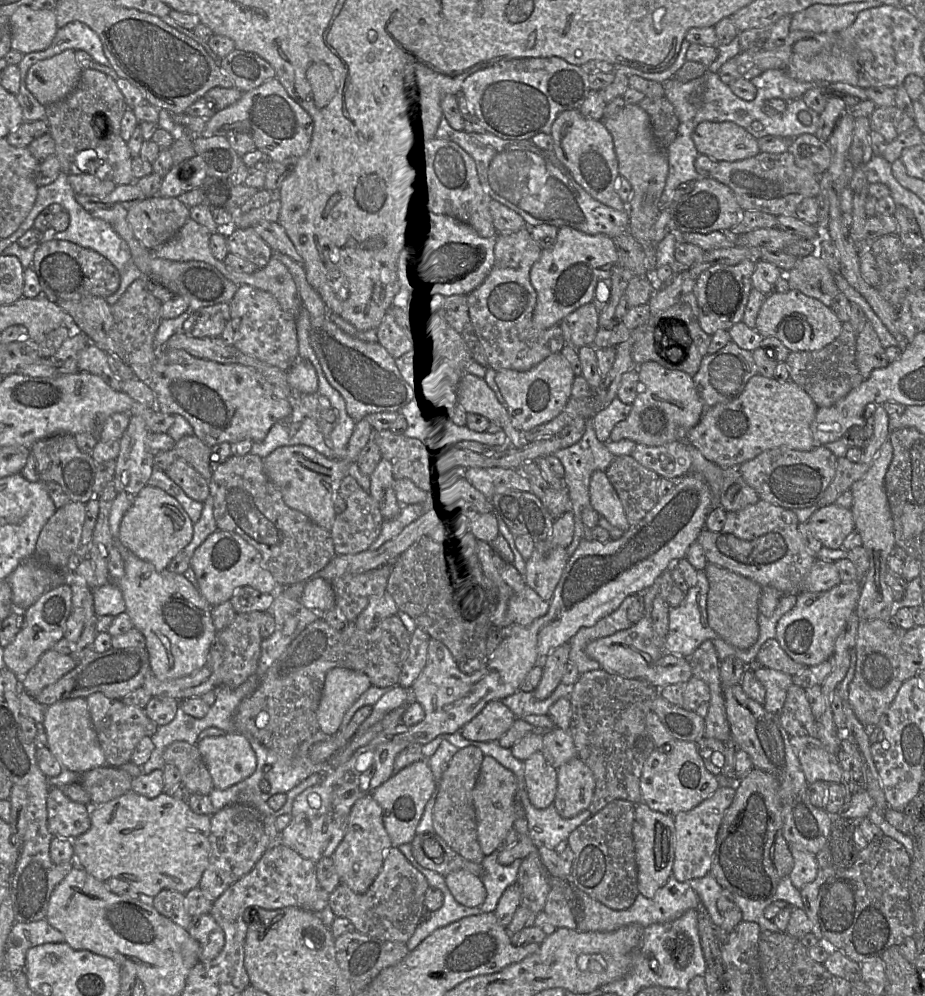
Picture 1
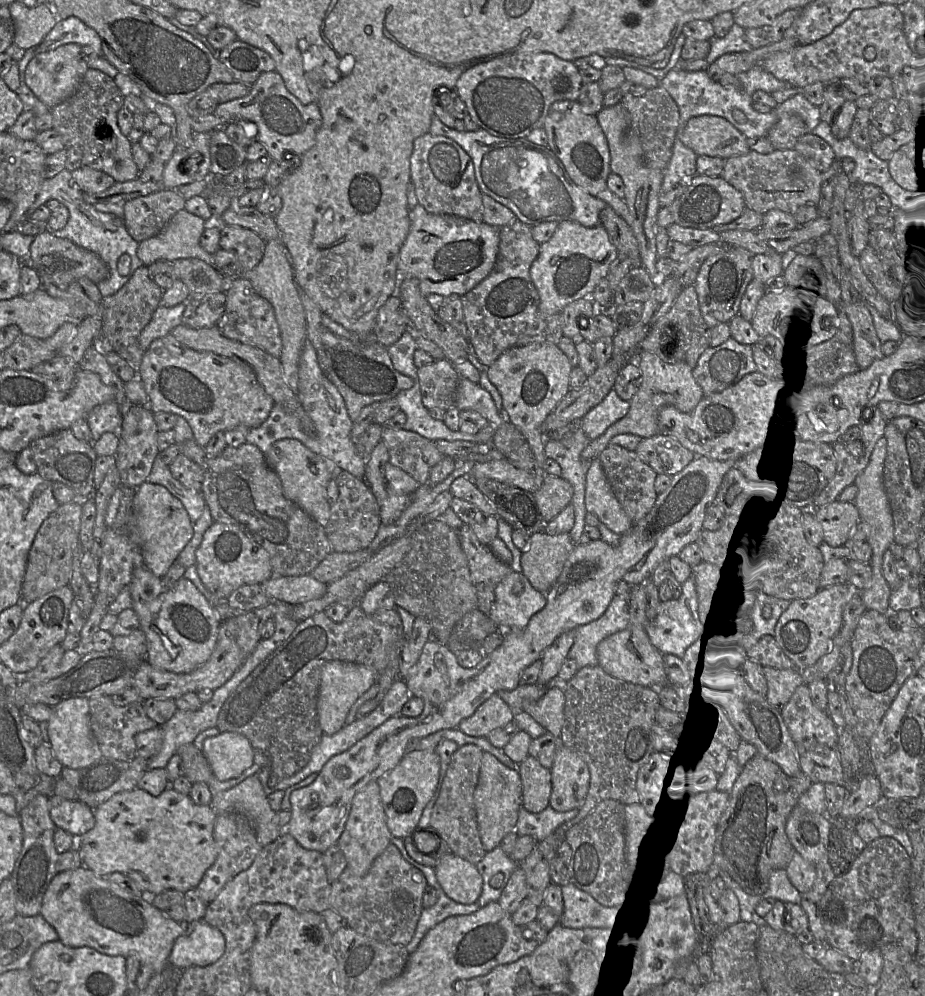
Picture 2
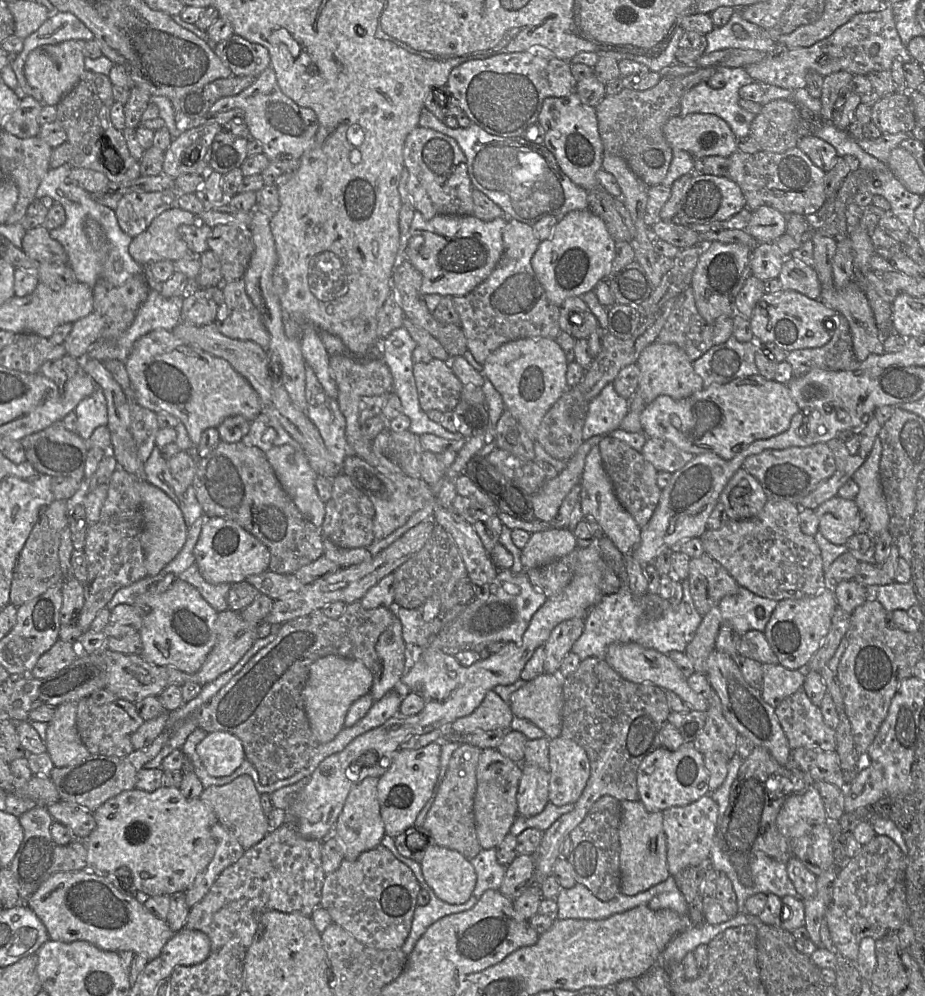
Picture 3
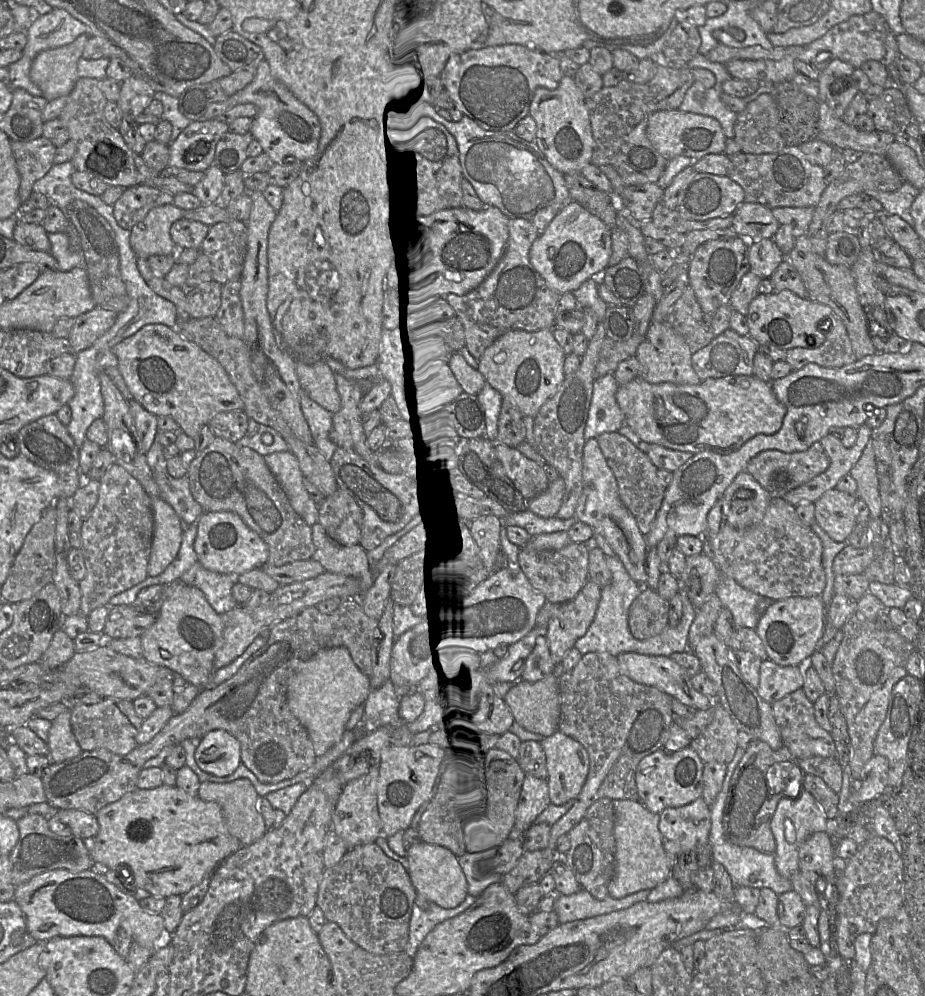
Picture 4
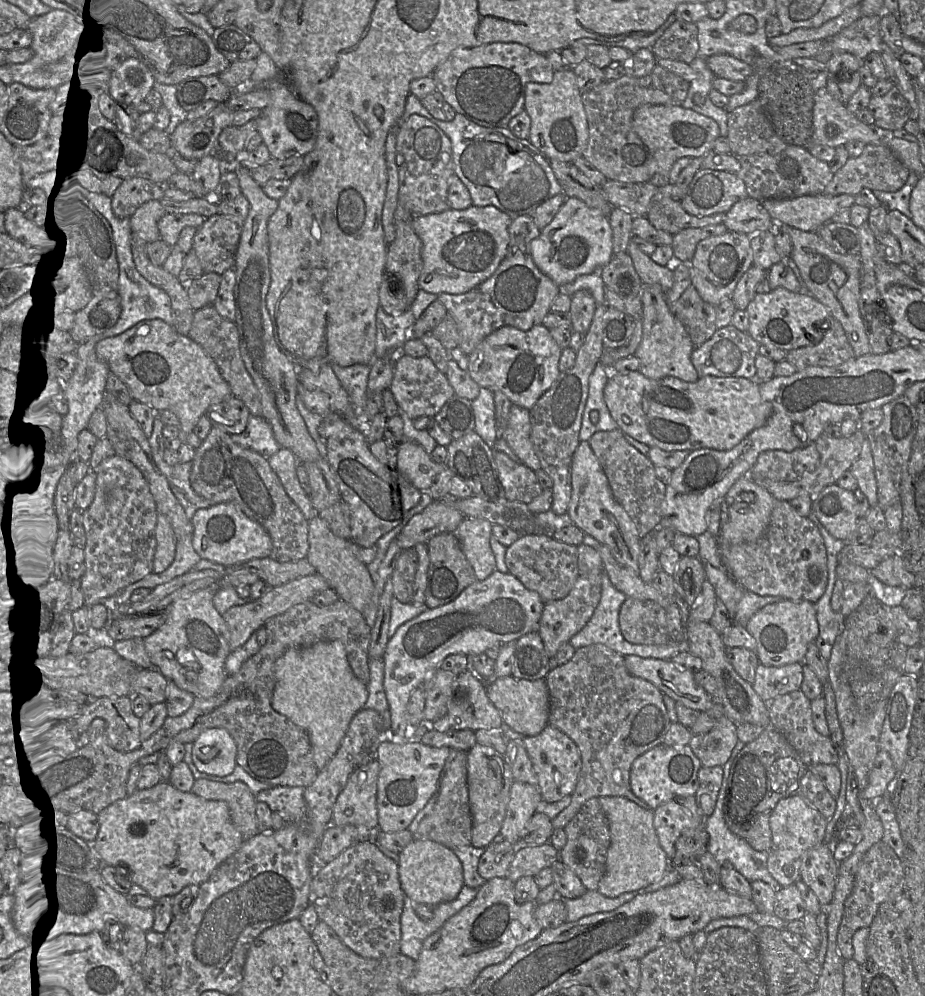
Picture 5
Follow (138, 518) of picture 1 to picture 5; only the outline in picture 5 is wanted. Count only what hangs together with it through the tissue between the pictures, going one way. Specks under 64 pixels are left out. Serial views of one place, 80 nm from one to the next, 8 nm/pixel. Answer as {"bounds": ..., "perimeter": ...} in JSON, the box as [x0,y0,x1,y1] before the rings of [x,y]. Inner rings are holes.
{"bounds":[153,514,177,573],"perimeter":[[[157,514],[155,527],[156,547],[153,559],[153,573],[165,571],[173,562],[177,538],[166,516]]]}

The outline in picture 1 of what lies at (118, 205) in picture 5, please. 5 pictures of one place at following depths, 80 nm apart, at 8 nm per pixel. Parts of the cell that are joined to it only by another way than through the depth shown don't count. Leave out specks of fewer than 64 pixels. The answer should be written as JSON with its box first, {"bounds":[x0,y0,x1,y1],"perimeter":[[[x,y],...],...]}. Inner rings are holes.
{"bounds":[127,194,189,250],"perimeter":[[[160,194],[139,201],[127,211],[135,237],[150,250],[173,238],[188,218],[189,208],[178,197]]]}

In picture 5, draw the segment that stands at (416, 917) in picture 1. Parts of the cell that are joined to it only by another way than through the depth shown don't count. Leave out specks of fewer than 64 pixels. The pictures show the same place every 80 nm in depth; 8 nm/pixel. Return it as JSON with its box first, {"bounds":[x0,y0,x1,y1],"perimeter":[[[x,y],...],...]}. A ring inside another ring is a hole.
{"bounds":[309,839,405,959],"perimeter":[[[367,839],[348,847],[336,858],[321,863],[315,869],[309,901],[319,920],[331,927],[347,947],[361,957],[377,959],[400,953],[400,918],[405,896],[399,880],[398,863],[387,857],[373,839]]]}

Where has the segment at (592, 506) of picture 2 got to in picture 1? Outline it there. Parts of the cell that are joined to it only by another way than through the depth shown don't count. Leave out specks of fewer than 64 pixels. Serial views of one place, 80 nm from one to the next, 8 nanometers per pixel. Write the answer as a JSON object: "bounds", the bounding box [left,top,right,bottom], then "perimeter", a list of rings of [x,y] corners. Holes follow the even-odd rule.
{"bounds":[589,472,630,528],"perimeter":[[[593,472],[589,484],[590,506],[616,528],[630,528],[622,502],[605,472]]]}

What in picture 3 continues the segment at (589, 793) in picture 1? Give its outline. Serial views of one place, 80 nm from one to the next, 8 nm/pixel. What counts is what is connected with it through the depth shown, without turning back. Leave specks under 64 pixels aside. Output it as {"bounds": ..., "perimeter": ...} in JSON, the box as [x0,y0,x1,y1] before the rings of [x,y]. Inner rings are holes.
{"bounds":[549,736,590,807],"perimeter":[[[562,736],[549,741],[549,801],[557,807],[575,804],[590,777],[585,750]]]}

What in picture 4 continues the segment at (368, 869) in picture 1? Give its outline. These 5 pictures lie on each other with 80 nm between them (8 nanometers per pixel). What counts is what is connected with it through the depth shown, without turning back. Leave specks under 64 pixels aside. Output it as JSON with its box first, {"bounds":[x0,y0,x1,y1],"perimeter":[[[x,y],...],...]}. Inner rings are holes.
{"bounds":[332,766,382,848],"perimeter":[[[371,766],[364,775],[350,780],[342,789],[335,804],[332,828],[348,848],[367,843],[375,843],[382,834],[382,822],[377,807],[377,780],[379,766]]]}

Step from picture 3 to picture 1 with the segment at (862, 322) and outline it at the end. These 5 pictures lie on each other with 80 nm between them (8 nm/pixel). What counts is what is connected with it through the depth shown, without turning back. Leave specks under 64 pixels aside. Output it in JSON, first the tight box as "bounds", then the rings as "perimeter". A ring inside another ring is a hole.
{"bounds":[856,321,889,379],"perimeter":[[[869,321],[856,337],[856,365],[863,379],[869,378],[875,369],[884,368],[889,364],[878,335]]]}

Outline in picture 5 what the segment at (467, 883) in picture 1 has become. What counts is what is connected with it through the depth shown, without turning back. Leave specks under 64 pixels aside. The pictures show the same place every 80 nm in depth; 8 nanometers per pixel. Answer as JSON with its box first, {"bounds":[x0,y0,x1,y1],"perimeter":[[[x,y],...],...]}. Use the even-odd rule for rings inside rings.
{"bounds":[398,840,463,906],"perimeter":[[[413,840],[400,853],[398,872],[401,888],[413,902],[436,906],[454,900],[462,887],[463,867],[452,849],[429,840]]]}

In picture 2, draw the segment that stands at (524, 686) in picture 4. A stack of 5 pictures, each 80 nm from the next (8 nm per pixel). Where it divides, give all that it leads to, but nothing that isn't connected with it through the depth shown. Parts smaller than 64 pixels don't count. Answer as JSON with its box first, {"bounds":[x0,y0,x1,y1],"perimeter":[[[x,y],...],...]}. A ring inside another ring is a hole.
{"bounds":[522,687,565,737],"perimeter":[[[550,687],[537,701],[523,701],[522,711],[529,714],[546,731],[560,737],[564,724],[565,694],[558,687]]]}

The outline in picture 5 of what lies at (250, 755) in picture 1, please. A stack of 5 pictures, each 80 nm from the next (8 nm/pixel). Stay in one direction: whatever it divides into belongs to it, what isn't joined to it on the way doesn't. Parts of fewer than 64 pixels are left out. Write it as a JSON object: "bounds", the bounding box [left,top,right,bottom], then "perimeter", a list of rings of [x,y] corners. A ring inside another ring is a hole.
{"bounds":[192,728,236,776],"perimeter":[[[225,728],[206,729],[193,742],[192,759],[200,772],[227,776],[234,771],[236,758],[236,742]]]}

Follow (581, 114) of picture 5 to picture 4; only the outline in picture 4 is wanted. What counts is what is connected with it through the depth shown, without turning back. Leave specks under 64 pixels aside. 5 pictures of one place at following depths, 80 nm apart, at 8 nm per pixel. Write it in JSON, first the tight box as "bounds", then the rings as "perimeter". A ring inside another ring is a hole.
{"bounds":[530,76,594,174],"perimeter":[[[563,76],[555,89],[538,88],[533,96],[530,115],[537,126],[535,146],[546,157],[549,163],[563,174],[580,173],[581,169],[591,163],[594,149],[594,138],[591,129],[590,116],[585,104],[585,97],[576,86],[573,78]]]}

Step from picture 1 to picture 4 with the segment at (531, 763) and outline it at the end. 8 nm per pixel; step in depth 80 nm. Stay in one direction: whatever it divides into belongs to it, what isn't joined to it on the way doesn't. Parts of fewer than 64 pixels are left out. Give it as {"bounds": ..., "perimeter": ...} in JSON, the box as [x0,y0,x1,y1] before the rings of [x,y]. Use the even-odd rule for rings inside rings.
{"bounds":[512,774,549,831],"perimeter":[[[525,774],[514,812],[512,831],[526,830],[549,804],[547,780]]]}

